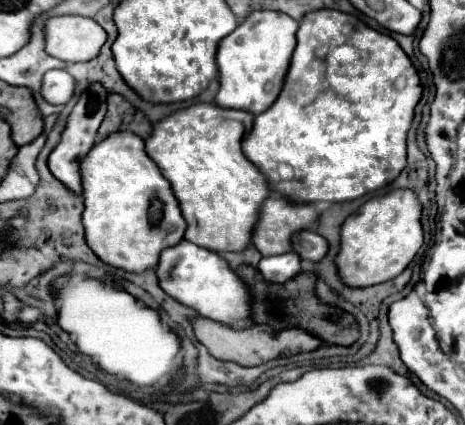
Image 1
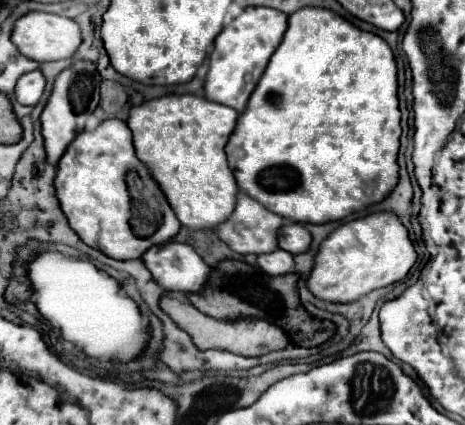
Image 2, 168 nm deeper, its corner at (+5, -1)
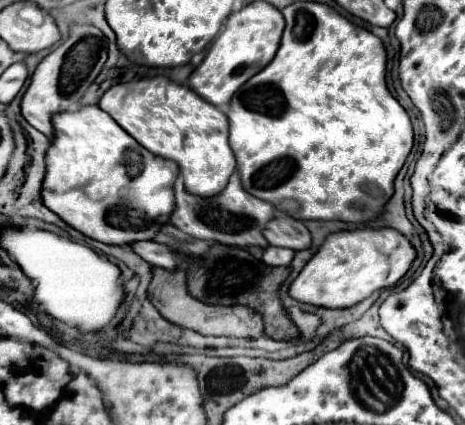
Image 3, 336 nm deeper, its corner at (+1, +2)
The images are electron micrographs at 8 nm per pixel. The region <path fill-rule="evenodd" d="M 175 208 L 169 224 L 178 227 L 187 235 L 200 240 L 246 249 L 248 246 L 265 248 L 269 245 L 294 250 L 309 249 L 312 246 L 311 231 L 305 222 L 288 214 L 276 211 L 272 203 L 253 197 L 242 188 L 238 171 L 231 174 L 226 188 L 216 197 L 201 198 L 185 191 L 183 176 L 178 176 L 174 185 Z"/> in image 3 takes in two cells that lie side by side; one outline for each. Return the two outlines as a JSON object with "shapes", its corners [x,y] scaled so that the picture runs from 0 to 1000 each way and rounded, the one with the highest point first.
{"shapes":[[[[512,402],[497,409],[486,442],[465,464],[432,466],[398,449],[394,414],[383,414],[374,435],[376,489],[363,527],[383,534],[402,553],[430,565],[529,586],[533,579],[570,584],[578,579],[566,546],[572,527],[594,508],[594,489],[555,464],[544,464],[520,442]]],[[[602,499],[572,527],[566,553],[578,576],[619,584],[632,593],[671,579],[669,544],[658,536],[656,522]]]]}

